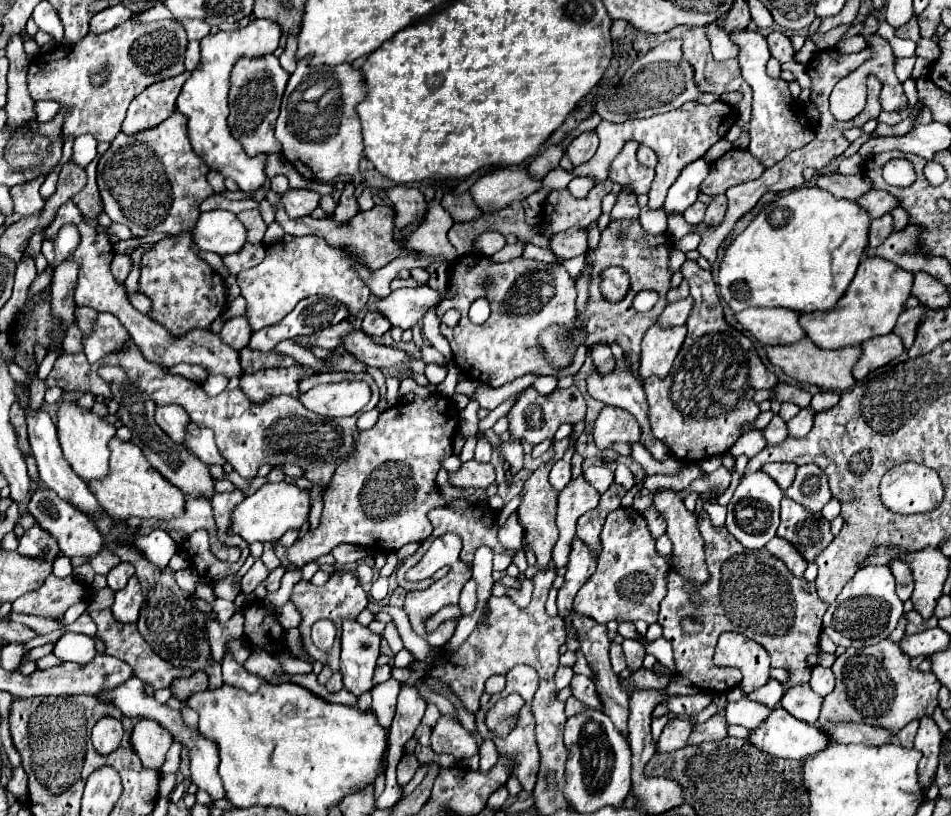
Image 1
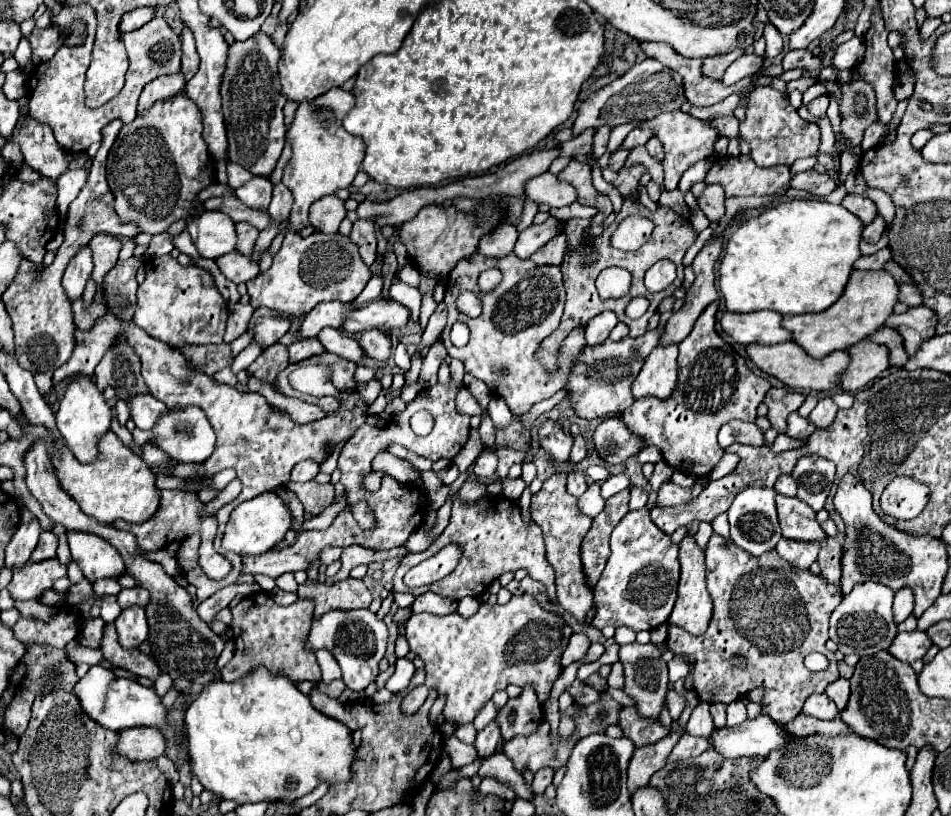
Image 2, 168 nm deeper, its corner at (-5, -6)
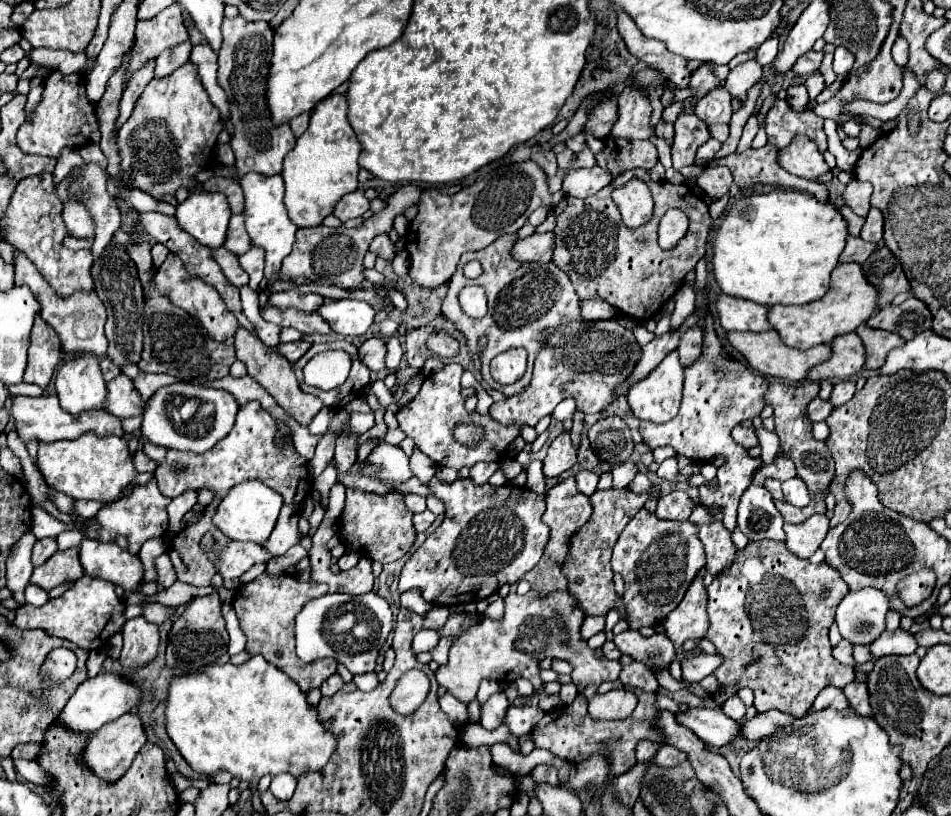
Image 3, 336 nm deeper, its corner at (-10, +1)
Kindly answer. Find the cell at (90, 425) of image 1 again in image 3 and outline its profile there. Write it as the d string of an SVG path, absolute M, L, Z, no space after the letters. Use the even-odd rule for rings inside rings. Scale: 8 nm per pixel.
M77 355L63 361L55 385L61 407L71 415L79 415L87 409L103 409L107 389L95 355Z

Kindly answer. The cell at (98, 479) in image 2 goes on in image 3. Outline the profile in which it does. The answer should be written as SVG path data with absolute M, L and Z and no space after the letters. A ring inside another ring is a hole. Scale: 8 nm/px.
M85 433L79 439L73 441L53 441L53 443L43 443L39 441L39 451L37 451L37 467L49 487L55 487L59 493L65 493L73 499L95 499L95 501L115 501L123 487L127 487L133 477L137 475L133 467L133 457L127 453L127 439L109 435L109 437L95 437L93 433Z

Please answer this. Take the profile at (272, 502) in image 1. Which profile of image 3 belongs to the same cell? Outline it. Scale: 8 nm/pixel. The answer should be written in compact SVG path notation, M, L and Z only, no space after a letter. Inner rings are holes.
M251 479L235 485L219 503L217 513L213 517L213 523L219 531L223 531L229 539L235 541L253 541L253 543L263 543L269 533L275 527L275 521L279 517L283 499L277 491L271 491L267 485Z

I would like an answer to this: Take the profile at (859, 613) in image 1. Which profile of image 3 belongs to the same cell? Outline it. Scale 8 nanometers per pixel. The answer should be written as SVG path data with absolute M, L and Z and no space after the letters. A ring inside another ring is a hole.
M879 589L849 591L837 607L837 625L843 639L849 643L869 645L885 631L885 613L889 603Z

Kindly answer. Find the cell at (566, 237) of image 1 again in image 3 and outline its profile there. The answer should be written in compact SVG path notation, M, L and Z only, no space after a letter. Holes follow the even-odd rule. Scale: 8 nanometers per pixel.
M535 233L527 239L517 239L511 255L515 257L515 261L537 261L537 263L547 263L551 261L551 253L553 251L553 233Z

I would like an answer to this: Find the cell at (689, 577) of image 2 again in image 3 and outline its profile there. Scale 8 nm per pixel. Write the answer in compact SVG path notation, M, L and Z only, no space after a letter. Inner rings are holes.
M697 575L697 579L691 583L687 589L683 601L667 615L663 621L665 635L671 639L675 645L675 655L681 661L685 655L695 655L701 653L701 649L691 649L685 651L683 643L687 639L703 639L709 627L709 617L707 617L707 591L703 585L703 579Z

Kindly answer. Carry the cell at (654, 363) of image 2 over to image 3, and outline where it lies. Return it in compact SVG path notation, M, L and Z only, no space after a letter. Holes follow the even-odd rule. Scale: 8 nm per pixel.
M669 353L659 367L639 381L627 395L633 415L641 421L667 423L675 417L681 403L683 369L677 353Z

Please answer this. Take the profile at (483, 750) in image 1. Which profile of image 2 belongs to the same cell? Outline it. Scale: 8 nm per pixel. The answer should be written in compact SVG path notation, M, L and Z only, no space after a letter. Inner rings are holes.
M490 722L482 732L478 732L476 736L476 750L478 750L478 756L492 756L496 752L496 746L500 742L500 726L496 722Z

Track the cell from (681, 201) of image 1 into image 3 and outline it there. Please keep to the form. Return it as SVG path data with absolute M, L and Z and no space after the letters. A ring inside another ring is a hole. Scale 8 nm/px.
M709 139L707 143L703 143L703 145L697 149L697 157L699 157L699 159L711 159L719 149L721 149L721 143L719 143L717 139Z

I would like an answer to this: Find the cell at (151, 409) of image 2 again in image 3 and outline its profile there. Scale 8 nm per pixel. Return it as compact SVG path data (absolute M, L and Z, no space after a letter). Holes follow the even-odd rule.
M117 375L107 383L107 405L105 409L115 417L141 417L145 409L145 401L141 393L135 389L133 381L125 375Z

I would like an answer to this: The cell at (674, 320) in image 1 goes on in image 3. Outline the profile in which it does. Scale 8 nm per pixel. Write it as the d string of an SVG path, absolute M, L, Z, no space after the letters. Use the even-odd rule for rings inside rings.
M615 319L605 321L567 321L549 329L547 341L535 359L531 385L517 395L495 401L489 415L503 425L529 425L535 427L545 415L551 415L555 405L565 397L573 397L583 413L599 413L615 401L613 389L625 381L641 357L633 333L621 327Z

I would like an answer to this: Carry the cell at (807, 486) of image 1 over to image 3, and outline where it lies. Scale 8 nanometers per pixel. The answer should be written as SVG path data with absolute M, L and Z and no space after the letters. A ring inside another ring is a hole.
M775 381L767 389L765 405L771 405L775 409L775 433L781 441L781 449L789 449L789 457L797 467L797 475L807 483L811 497L823 497L825 499L825 489L829 487L833 479L833 457L823 441L813 439L811 433L811 419L807 417L807 405L813 401L819 393L819 383L807 383L807 385L785 385L781 381Z

